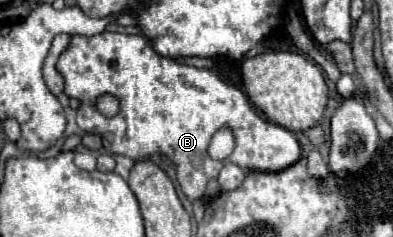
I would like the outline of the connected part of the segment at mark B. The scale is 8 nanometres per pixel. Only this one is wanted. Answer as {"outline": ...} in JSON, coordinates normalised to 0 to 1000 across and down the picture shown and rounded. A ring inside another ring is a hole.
{"outline":[[[260,135],[244,152],[183,152],[178,194],[158,219],[142,295],[163,329],[163,388],[178,414],[209,422],[209,447],[193,481],[193,523],[234,565],[254,565],[265,624],[285,650],[310,650],[336,675],[361,667],[361,650],[422,650],[448,692],[448,759],[483,852],[519,827],[529,759],[550,751],[570,684],[539,675],[529,658],[529,608],[550,549],[585,540],[595,565],[595,641],[580,658],[580,684],[606,692],[626,717],[656,726],[707,726],[763,675],[763,608],[748,557],[677,506],[631,405],[575,346],[565,346],[545,304],[524,287],[501,287],[443,262],[407,236],[356,143],[305,143],[305,135]],[[254,397],[285,397],[305,422],[305,473],[290,498],[270,498],[239,464],[239,430]]]}

